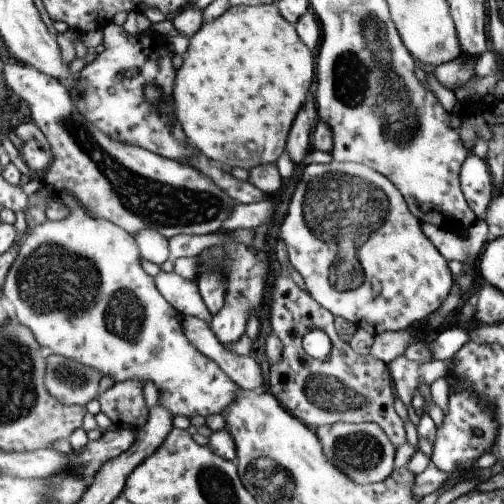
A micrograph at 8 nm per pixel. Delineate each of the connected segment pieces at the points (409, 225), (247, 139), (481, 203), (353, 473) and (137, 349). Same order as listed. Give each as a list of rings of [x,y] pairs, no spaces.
[[[332,160],[327,164],[305,164],[298,185],[290,198],[288,211],[280,228],[280,237],[287,244],[291,265],[301,276],[306,292],[317,301],[317,304],[326,308],[334,317],[343,318],[343,320],[354,324],[356,328],[362,328],[371,333],[374,337],[376,334],[385,331],[399,331],[413,324],[423,324],[428,315],[439,308],[441,302],[445,300],[449,293],[453,275],[449,272],[447,261],[439,254],[435,245],[431,244],[431,241],[427,240],[426,236],[423,236],[423,232],[419,228],[420,223],[420,220],[407,210],[405,200],[385,176],[381,176],[381,174],[367,168],[367,166],[363,166],[363,164],[340,163]]]
[[[276,2],[259,6],[231,7],[215,20],[201,24],[201,30],[195,36],[190,37],[188,49],[183,54],[183,64],[178,70],[177,78],[175,78],[173,98],[175,98],[177,118],[183,124],[183,130],[198,151],[203,151],[205,155],[218,164],[227,164],[232,169],[241,167],[247,170],[259,165],[275,164],[279,160],[279,156],[286,151],[291,129],[295,120],[298,119],[303,104],[306,103],[307,96],[310,95],[311,87],[314,84],[314,62],[314,52],[307,48],[306,44],[303,44],[295,25],[283,18]]]
[[[473,154],[467,156],[459,169],[458,183],[476,219],[482,220],[494,193],[486,160]]]
[[[338,422],[316,427],[315,436],[322,443],[323,452],[333,466],[355,484],[383,482],[393,472],[394,448],[388,436],[375,423],[351,424]]]
[[[56,194],[60,196],[66,203],[68,203],[71,214],[65,220],[49,220],[37,228],[33,228],[31,232],[24,238],[23,246],[19,250],[19,256],[13,263],[11,270],[6,278],[6,285],[4,288],[4,295],[13,304],[16,312],[16,318],[21,324],[31,328],[31,332],[35,334],[35,340],[39,340],[39,344],[43,348],[51,348],[55,355],[64,356],[68,360],[74,360],[99,370],[103,376],[108,376],[114,380],[115,383],[127,382],[127,380],[141,380],[143,384],[147,381],[152,382],[158,391],[158,402],[163,404],[165,408],[169,408],[173,412],[173,416],[182,415],[191,418],[195,414],[203,417],[209,415],[219,414],[225,408],[232,408],[233,402],[237,400],[239,390],[241,387],[209,356],[205,356],[203,352],[199,352],[185,334],[184,316],[174,306],[169,304],[169,301],[161,294],[161,291],[155,284],[155,278],[149,276],[143,266],[141,266],[141,258],[143,257],[139,252],[139,245],[135,242],[135,237],[127,232],[127,229],[121,228],[115,222],[103,218],[95,218],[90,215],[84,206],[72,198],[69,194]]]

